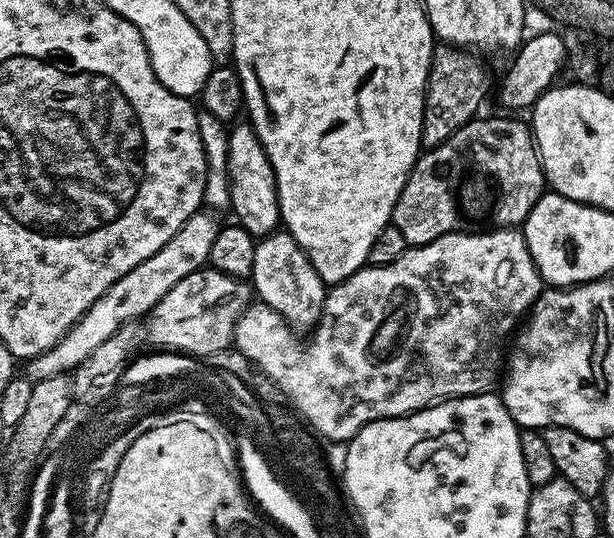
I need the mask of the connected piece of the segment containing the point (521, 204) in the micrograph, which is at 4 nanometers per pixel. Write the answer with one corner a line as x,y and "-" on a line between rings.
487,117
484,121
476,119
460,127
448,141
442,141
437,149
424,152
407,175
405,187
395,204
393,223
407,240
408,246
429,245
447,233
456,232
457,225
443,221
443,213
457,208
459,204
463,204
471,213
479,213
486,207
487,197
483,192
487,189
487,181
495,188
494,224
499,227
522,226
527,212
531,210
533,195
538,194
545,185
543,165
539,161
539,152
535,149
535,139
524,122
522,125
507,117

